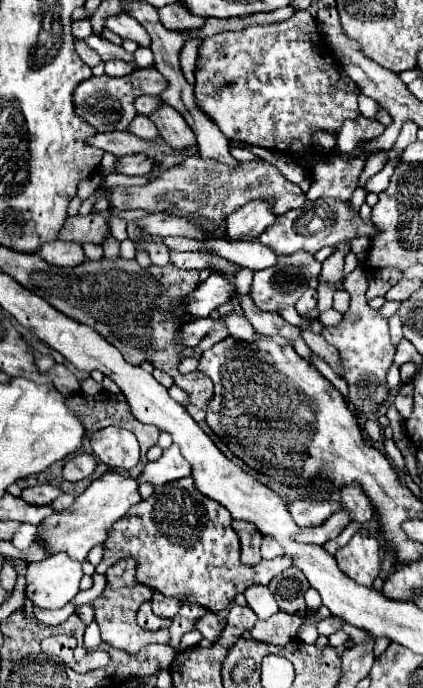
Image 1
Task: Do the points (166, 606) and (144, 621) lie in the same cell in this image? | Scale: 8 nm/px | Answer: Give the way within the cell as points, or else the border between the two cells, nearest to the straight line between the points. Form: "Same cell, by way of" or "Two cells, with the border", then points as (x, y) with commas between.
Two cells, with the border (149, 602), (151, 603), (152, 611), (158, 617), (163, 617), (171, 620)

